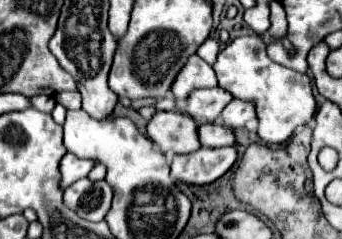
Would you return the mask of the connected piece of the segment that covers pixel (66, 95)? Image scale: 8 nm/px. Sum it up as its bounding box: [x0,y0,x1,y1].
[55,91,81,109]

